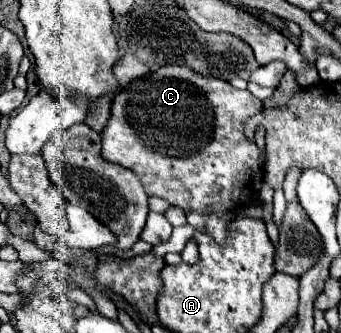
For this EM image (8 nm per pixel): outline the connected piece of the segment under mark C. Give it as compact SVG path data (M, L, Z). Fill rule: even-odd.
M168 65L130 81L112 101L106 129L102 131L102 155L136 173L148 197L162 197L186 211L188 225L212 235L218 245L228 243L228 225L250 205L260 203L262 159L258 145L244 135L244 123L262 111L262 101L250 91L240 91L228 81L202 77L188 67Z

